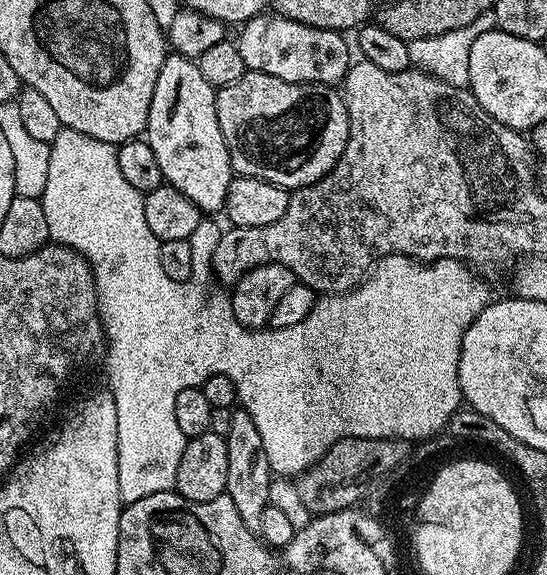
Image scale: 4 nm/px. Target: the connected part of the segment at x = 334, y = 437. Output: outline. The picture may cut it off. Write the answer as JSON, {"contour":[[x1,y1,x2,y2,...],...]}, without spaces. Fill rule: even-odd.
{"contour":[[61,127,60,132,50,143,50,171,46,174,46,190,39,198,42,210,46,210,46,226,50,226,50,237,57,244,64,244,73,248,78,254,88,259,88,265,96,279,96,293,98,294,98,310,100,321,104,327,106,353,108,352,108,384,107,387,116,399,118,406,118,494,124,504,138,502,138,498,146,498,150,494,171,492,176,486,178,462,182,462,182,450,186,437,182,430,178,430,178,421,174,418,174,398,182,394,187,388,199,388,214,374,226,374,226,378,236,381,236,398,239,407,254,418,258,426,262,446,266,450,266,462,270,462,270,470,280,478,295,478,306,471,311,464,316,464,342,438,394,438,409,442,423,442,437,434,443,433,448,426,448,420,461,407,460,383,458,382,458,358,462,350,462,338,466,330,482,314,482,310,490,303,488,288,483,284,481,277,461,260,434,260,425,262,414,260,411,256,383,256,376,261,371,272,360,281,357,288,351,292,339,294,324,294,317,299,316,305,297,322,295,326,282,326,281,328,244,328,238,318,234,318,232,301,227,295,216,292,208,296,208,283,213,283,214,273,212,259,214,248,218,246,218,238,222,231,221,225,215,224,215,219,201,219,198,230,192,235,192,253,194,262,190,278,180,279,168,276,162,270,160,261,160,246,162,241,146,223,144,213,144,196,126,182,122,170,118,170,117,145,107,144,98,138,90,138,73,128]]}

